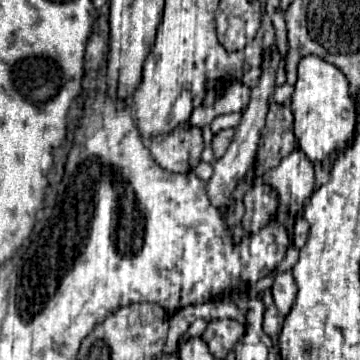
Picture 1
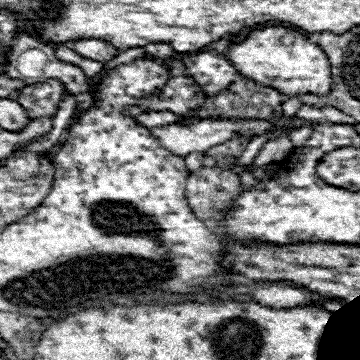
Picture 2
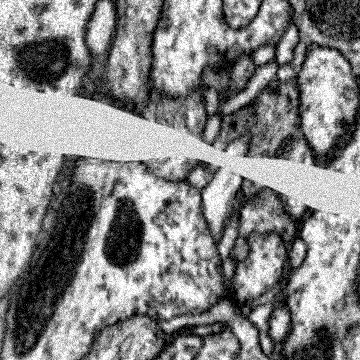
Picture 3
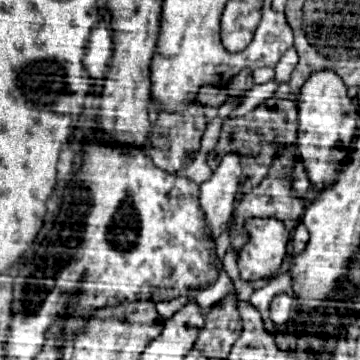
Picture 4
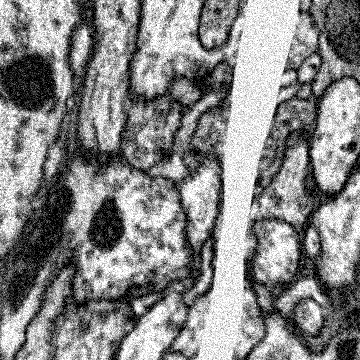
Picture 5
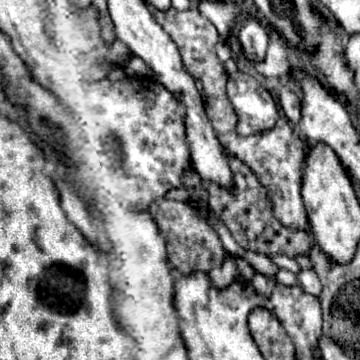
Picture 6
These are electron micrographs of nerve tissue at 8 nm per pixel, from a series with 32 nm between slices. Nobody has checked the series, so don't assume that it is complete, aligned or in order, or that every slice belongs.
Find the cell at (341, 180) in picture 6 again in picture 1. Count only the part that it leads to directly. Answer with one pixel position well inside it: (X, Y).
(324, 116)

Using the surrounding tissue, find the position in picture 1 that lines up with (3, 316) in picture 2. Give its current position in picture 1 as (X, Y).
(1, 312)

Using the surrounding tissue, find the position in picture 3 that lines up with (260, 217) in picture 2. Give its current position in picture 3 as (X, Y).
(171, 68)

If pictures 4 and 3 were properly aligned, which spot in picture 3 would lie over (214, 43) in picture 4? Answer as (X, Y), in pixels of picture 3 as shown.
(218, 18)

